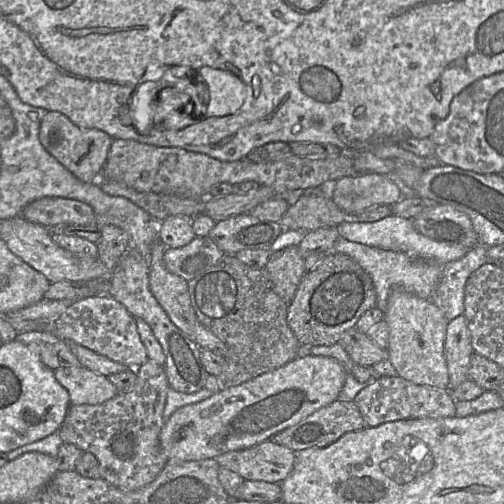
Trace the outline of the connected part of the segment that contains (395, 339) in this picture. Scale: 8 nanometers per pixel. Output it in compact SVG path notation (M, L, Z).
M396 288L388 298L384 319L389 328L387 359L398 372L398 376L417 385L448 389L445 337L449 321L441 309L431 300Z

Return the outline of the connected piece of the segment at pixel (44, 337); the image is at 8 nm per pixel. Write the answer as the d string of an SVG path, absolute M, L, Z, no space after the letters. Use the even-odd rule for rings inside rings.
M27 331L16 339L24 344L37 345L41 361L51 370L68 367L82 367L68 344L55 333L45 331Z

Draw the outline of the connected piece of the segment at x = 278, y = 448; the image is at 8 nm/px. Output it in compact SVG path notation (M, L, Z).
M267 440L252 448L221 454L215 459L220 467L231 470L244 480L280 484L293 469L295 452L285 446Z

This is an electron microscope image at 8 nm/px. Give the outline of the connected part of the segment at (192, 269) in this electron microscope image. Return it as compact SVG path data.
M196 236L183 247L166 248L163 261L170 272L190 281L204 269L214 266L224 254L208 236Z

